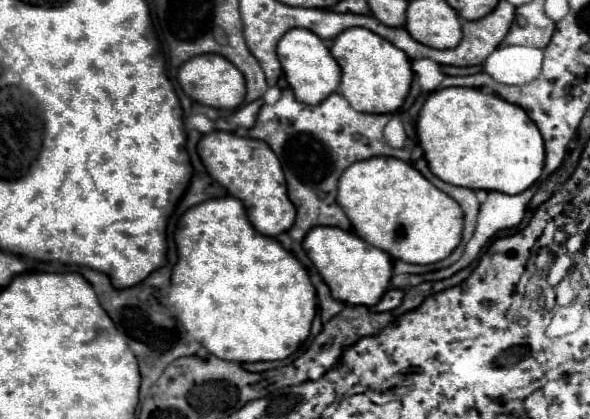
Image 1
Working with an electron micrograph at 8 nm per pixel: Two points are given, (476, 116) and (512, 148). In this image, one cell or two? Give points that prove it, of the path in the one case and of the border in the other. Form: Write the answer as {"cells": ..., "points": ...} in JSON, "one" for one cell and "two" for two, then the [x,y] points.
{"cells":"one","points":[[498,127]]}

